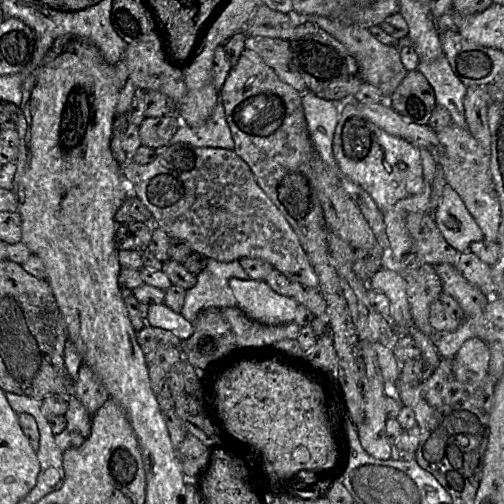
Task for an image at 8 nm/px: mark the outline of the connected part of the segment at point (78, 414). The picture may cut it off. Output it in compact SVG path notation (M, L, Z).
M69 396L68 409L64 416L67 425L60 434L55 435L55 443L63 452L78 448L86 441L91 432L92 418L75 396Z

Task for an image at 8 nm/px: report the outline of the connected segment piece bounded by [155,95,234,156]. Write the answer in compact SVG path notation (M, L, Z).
M219 95L219 101L218 101L217 105L215 106L212 115L209 117L209 119L207 120L207 122L204 125L202 125L200 127L189 127L187 125L181 125L179 127L179 129L177 130L177 132L175 133L175 135L169 140L169 142L167 144L163 145L160 148L155 149L156 155L157 156L161 155L169 147L171 147L172 145L174 145L176 143L188 143L192 146L201 147L201 148L211 147L211 148L222 148L222 149L226 149L226 150L234 150L234 140L232 138L231 131L230 131L229 125L226 120L224 105L220 101L220 95Z

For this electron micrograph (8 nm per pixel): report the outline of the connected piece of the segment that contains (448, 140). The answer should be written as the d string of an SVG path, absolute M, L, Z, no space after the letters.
M454 123L438 131L437 136L443 145L443 153L440 153L438 157L438 165L443 169L447 184L459 194L484 233L484 238L488 241L497 242L501 208L490 170L490 148L484 148L467 127L461 127Z

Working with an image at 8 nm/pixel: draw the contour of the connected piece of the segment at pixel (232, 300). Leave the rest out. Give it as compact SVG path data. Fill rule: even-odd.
M208 258L207 266L197 275L197 283L186 290L180 314L193 323L199 313L207 308L236 307L237 300L229 287L229 280L251 280L239 261L228 263Z

